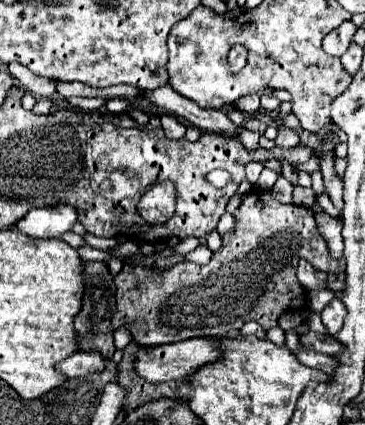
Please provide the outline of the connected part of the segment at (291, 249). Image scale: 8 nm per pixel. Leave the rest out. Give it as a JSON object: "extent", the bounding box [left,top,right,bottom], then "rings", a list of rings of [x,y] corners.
{"extent":[112,188,344,346],"rings":[[[254,188],[242,198],[242,204],[234,212],[234,220],[234,230],[222,236],[220,250],[214,252],[210,264],[206,266],[198,266],[188,260],[164,270],[158,266],[124,264],[120,274],[114,276],[116,312],[112,316],[112,328],[118,330],[128,322],[132,340],[138,346],[158,346],[188,338],[218,338],[238,334],[240,326],[250,320],[256,320],[262,328],[272,328],[278,326],[278,318],[286,310],[306,308],[306,298],[302,296],[300,282],[296,278],[296,264],[300,258],[306,258],[314,268],[324,272],[344,272],[344,262],[330,256],[310,208],[280,204],[272,198],[272,192]]]}

